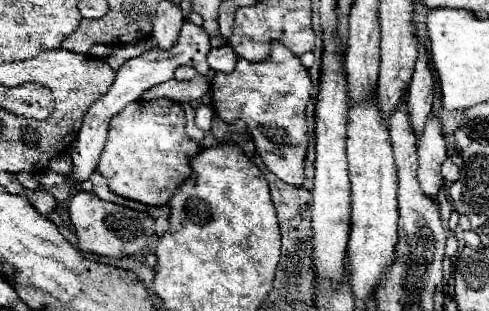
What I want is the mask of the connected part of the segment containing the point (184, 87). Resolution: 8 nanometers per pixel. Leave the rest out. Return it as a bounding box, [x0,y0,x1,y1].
[144,76,210,102]

